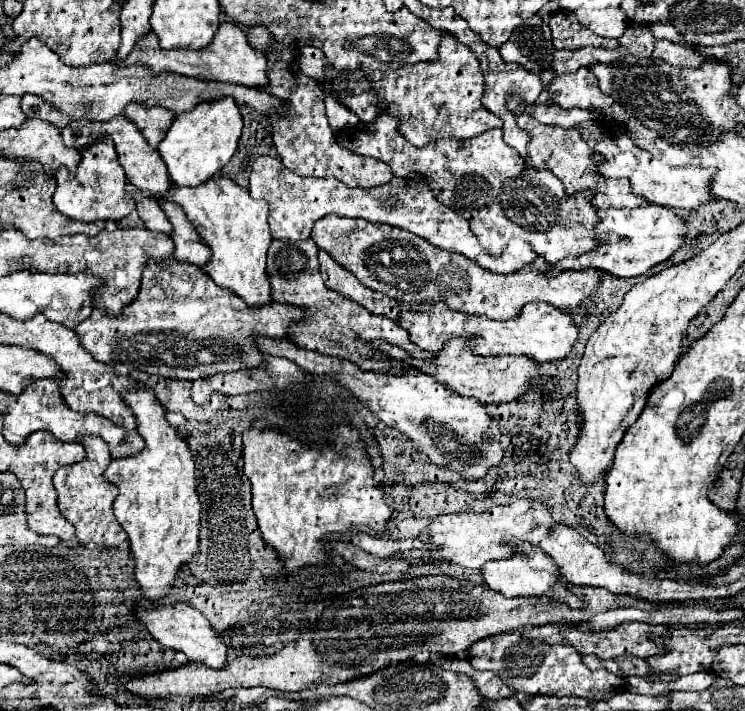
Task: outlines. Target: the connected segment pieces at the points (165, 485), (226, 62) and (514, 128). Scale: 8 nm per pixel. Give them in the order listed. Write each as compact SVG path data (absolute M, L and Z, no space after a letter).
M138 389L124 393L124 401L130 405L138 419L138 433L146 441L146 447L132 457L114 459L104 471L106 479L118 487L118 497L114 501L114 515L128 535L130 551L134 559L134 579L138 581L142 593L150 601L160 601L174 587L176 573L198 553L198 529L200 529L200 499L196 493L194 459L188 443L182 435L166 421L166 409L160 405L152 389Z
M222 23L216 31L214 41L200 51L188 51L188 49L164 51L158 45L158 37L154 33L148 33L146 37L142 37L136 43L136 47L130 51L130 55L126 57L124 63L118 63L116 59L114 59L114 63L118 67L140 63L140 65L148 65L154 73L170 71L170 73L180 73L186 77L196 77L196 79L206 79L206 81L222 81L222 83L240 83L240 85L258 87L258 89L264 89L268 85L268 65L270 65L270 61L266 59L266 53L254 51L248 45L246 35L242 33L242 29L236 23Z
M504 123L504 141L516 149L520 153L522 159L526 159L528 155L528 133L524 129L520 129L518 125L510 125L510 123Z

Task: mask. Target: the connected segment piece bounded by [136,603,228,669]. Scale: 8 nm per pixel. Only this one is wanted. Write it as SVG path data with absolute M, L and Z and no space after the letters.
M176 603L170 607L158 607L158 609L136 609L136 617L146 625L146 629L152 633L152 637L162 643L168 649L182 651L190 663L202 663L210 669L226 669L226 645L222 637L212 629L208 619L194 607Z

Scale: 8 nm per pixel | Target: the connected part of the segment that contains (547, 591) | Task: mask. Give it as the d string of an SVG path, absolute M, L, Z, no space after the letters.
M520 545L518 553L512 559L504 559L504 561L488 561L482 567L484 573L484 581L490 589L502 593L504 597L550 597L554 601L562 601L566 605L570 605L572 609L586 609L588 605L584 605L584 601L580 597L576 597L568 583L564 581L562 573L556 569L556 563L552 561L552 557L548 557L544 551L532 547L532 545Z

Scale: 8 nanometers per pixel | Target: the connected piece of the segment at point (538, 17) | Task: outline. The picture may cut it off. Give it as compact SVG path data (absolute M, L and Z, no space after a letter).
M556 1L548 3L548 13L536 13L532 19L528 19L528 27L516 27L512 31L512 37L500 47L500 55L508 63L518 63L530 73L540 73L540 81L544 81L544 89L550 85L550 81L556 79L556 75L548 69L552 65L552 35L548 27L550 13L558 9Z

